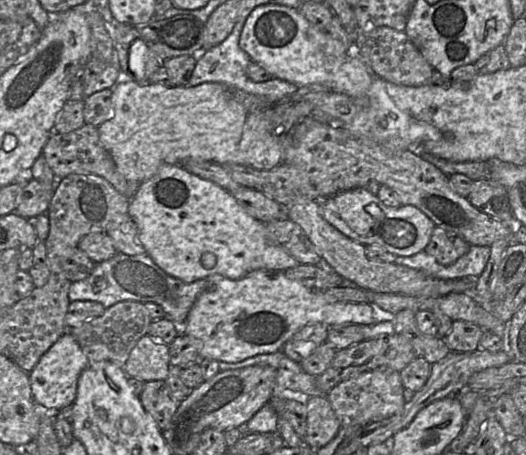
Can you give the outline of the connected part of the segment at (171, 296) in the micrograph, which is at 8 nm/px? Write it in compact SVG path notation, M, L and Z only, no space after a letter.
M117 252L112 258L96 263L91 274L71 283L68 297L72 301L95 301L108 308L121 301L155 303L162 307L167 317L183 325L198 296L207 288L207 280L185 283L159 268L148 254L135 256Z

